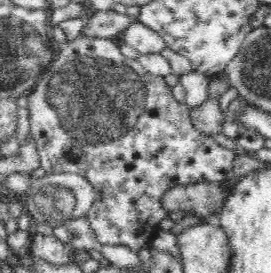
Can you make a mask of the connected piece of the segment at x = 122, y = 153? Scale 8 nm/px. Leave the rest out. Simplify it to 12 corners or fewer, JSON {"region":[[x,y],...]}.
{"region":[[119,40],[61,45],[28,94],[46,174],[84,176],[101,245],[149,247],[177,185],[229,182]]}

